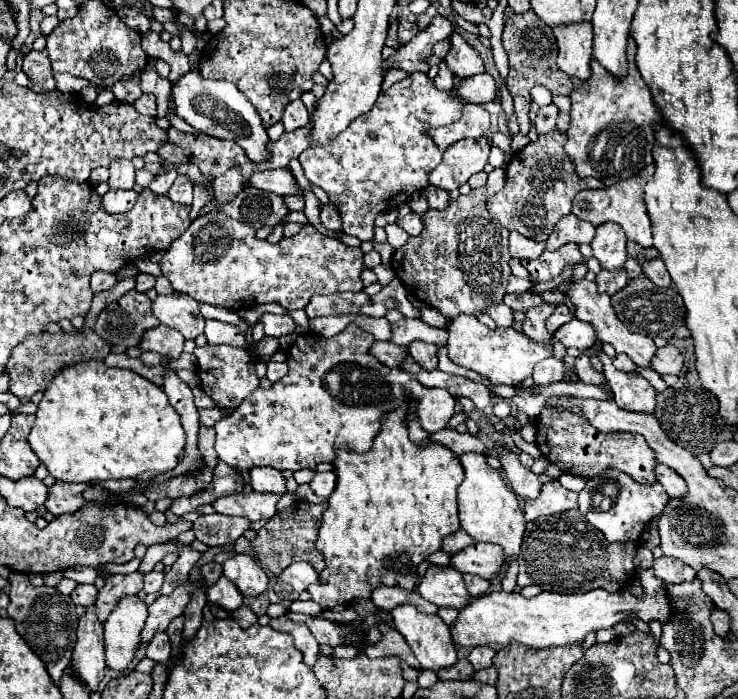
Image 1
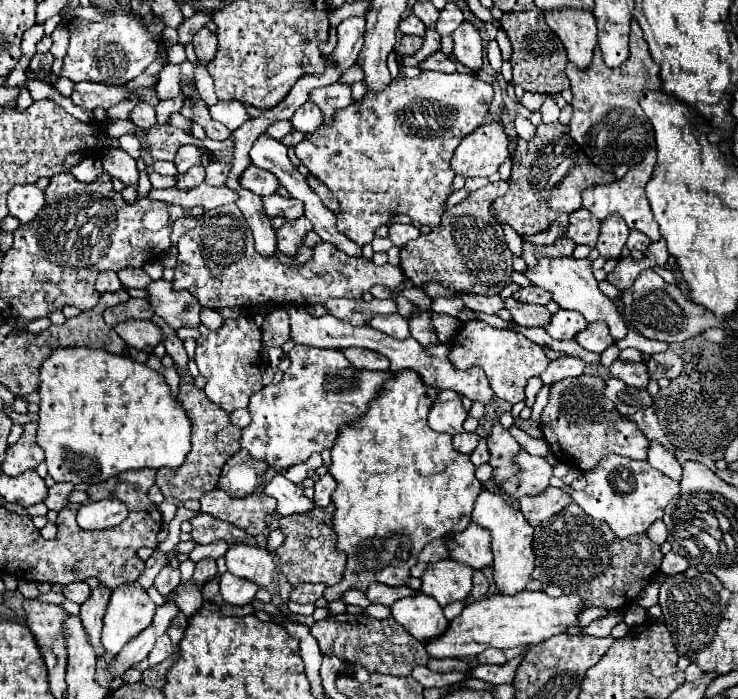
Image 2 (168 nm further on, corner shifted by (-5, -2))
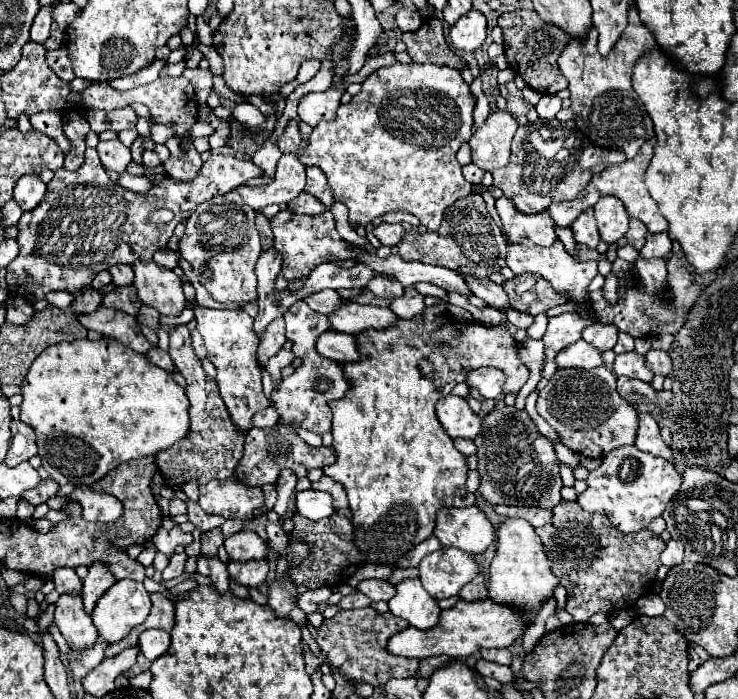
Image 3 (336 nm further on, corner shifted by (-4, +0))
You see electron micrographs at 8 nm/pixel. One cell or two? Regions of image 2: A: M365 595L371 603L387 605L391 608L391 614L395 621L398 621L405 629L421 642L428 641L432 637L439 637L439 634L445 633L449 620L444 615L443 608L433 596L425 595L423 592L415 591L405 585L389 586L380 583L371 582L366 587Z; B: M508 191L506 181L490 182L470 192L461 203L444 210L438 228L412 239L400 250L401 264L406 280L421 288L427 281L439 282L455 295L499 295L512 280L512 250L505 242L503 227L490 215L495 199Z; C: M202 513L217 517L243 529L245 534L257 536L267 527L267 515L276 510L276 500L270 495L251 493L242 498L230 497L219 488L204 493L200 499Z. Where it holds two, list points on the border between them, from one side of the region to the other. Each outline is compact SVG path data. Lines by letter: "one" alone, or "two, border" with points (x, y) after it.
A: two, border (418, 591), (409, 596), (399, 598), (390, 607)
B: one
C: one

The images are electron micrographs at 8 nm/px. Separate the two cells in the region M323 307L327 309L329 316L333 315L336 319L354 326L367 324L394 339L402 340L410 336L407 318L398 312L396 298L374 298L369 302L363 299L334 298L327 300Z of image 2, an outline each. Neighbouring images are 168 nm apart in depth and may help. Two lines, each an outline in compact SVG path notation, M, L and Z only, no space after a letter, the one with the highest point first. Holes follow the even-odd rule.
M334 298L327 300L323 307L327 309L329 316L333 315L336 319L354 326L366 324L374 315L398 313L396 298L386 300L374 298L369 302L363 301L363 299Z
M394 313L389 315L374 315L366 323L372 329L378 329L382 333L387 333L394 339L407 339L410 336L410 330L407 324L407 318Z

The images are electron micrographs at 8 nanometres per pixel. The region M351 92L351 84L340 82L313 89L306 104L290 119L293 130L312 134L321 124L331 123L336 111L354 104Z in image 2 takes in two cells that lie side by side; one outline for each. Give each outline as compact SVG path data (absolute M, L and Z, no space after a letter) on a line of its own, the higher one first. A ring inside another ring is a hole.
M339 82L313 89L310 91L309 101L322 110L324 124L329 124L333 121L333 114L336 111L354 104L351 92L351 84Z
M307 100L306 104L301 105L300 109L295 111L290 122L293 130L312 134L321 124L324 124L324 114L315 103Z

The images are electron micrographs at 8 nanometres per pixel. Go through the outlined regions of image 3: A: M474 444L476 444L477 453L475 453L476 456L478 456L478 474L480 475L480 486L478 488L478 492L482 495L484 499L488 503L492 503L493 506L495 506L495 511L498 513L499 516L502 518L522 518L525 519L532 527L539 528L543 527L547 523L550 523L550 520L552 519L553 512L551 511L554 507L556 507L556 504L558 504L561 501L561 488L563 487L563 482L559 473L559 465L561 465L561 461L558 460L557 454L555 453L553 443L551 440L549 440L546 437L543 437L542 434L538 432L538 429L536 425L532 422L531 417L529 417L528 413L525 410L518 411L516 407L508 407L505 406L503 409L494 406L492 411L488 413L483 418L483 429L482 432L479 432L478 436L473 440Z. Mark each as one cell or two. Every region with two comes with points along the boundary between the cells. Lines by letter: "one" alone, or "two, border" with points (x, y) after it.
A: two, border (494, 505), (500, 503), (532, 505), (550, 510)

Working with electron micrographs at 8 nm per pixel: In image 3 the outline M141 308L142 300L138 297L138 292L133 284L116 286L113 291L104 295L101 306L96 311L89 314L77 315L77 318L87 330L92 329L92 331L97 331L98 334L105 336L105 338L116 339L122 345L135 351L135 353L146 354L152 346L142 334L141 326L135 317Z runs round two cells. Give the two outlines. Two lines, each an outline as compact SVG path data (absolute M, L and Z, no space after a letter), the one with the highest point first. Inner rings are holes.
M133 284L116 286L113 291L104 295L101 306L135 316L142 308L142 300L138 297L138 292Z
M100 306L92 313L77 315L77 318L87 330L92 329L105 338L116 339L135 353L146 354L152 348L133 315Z

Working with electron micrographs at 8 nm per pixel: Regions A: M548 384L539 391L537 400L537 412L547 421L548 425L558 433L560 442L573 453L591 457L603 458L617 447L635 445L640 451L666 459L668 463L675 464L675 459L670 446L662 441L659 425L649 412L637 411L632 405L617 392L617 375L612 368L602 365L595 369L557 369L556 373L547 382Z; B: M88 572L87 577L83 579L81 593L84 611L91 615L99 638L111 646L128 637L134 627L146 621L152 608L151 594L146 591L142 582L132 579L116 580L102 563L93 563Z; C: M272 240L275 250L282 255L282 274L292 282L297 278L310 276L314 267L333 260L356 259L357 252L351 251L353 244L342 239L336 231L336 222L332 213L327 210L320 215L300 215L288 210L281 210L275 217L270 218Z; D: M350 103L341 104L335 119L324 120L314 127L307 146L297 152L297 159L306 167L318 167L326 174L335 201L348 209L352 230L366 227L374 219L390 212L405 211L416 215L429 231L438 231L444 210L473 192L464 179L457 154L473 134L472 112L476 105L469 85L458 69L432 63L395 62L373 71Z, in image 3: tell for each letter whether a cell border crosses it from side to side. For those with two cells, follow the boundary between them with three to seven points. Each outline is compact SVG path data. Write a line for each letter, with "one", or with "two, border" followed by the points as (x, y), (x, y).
A: two, border (639, 411), (637, 414), (637, 432), (634, 436), (635, 444)
B: two, border (116, 580), (97, 599), (91, 614)
C: one
D: one

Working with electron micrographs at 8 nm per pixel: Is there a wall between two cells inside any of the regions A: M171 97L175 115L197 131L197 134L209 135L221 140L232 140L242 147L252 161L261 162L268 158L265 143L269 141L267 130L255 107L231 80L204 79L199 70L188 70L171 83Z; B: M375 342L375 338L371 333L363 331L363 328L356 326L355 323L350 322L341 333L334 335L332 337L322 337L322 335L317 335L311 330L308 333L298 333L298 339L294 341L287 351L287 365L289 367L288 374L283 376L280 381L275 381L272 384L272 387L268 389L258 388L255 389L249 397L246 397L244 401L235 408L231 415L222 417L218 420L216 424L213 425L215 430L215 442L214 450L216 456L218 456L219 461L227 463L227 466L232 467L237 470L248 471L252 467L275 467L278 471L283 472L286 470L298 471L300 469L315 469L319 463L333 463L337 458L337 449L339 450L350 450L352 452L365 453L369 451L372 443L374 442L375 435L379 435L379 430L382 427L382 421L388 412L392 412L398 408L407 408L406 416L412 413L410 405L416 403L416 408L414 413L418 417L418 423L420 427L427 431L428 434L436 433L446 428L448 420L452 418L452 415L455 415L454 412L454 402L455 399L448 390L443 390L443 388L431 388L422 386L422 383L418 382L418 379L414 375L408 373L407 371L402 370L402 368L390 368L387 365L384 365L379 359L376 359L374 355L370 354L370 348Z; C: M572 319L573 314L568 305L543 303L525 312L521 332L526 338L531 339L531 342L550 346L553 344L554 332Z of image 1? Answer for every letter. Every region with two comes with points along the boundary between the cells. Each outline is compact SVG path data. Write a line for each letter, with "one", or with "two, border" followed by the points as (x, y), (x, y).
A: one
B: one
C: two, border (556, 306), (544, 322), (545, 327), (552, 334)

